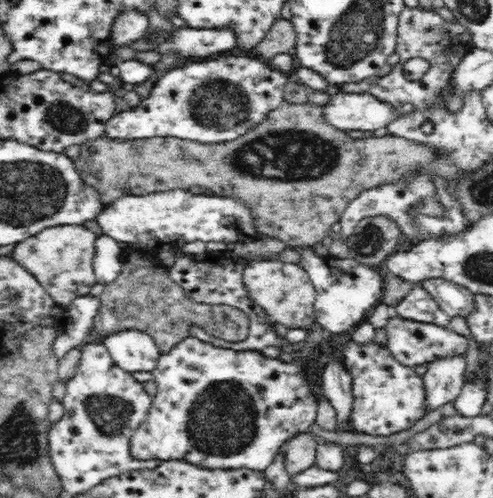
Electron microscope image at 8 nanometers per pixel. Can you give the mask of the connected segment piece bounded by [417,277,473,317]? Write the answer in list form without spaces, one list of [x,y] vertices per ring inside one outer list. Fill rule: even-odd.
[[[426,277],[419,280],[417,284],[431,294],[440,308],[451,317],[456,315],[464,317],[471,309],[473,293],[451,280],[442,277]]]

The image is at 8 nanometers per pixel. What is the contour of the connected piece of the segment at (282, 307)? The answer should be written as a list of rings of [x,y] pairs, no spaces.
[[[282,259],[250,261],[244,267],[242,284],[247,299],[262,309],[272,322],[282,324],[288,330],[306,329],[315,322],[313,312],[317,292],[306,269],[299,263],[286,262]]]

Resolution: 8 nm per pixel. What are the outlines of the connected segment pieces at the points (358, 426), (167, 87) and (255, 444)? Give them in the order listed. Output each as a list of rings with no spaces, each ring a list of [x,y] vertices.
[[[350,340],[342,350],[342,357],[350,369],[355,386],[352,412],[346,426],[338,426],[339,430],[346,434],[386,436],[408,429],[421,418],[423,378],[412,368],[398,364],[387,348],[380,348],[377,344],[356,346]]]
[[[219,56],[214,59],[203,58],[202,61],[190,61],[183,67],[176,69],[166,70],[159,74],[159,80],[155,82],[155,86],[152,93],[147,99],[143,100],[143,104],[136,109],[121,109],[120,113],[109,123],[107,130],[105,131],[105,137],[108,141],[116,141],[116,143],[126,143],[131,141],[140,141],[148,138],[155,137],[175,137],[183,140],[200,142],[200,143],[220,143],[229,142],[233,139],[249,132],[251,125],[258,125],[262,123],[268,114],[271,114],[274,110],[277,110],[280,106],[283,106],[284,94],[286,94],[286,86],[288,86],[288,77],[278,68],[274,68],[268,61],[260,62],[256,60],[256,57],[250,56]]]
[[[196,337],[187,338],[172,348],[170,353],[162,354],[158,362],[158,368],[152,372],[153,380],[158,385],[156,395],[153,397],[152,408],[148,412],[148,416],[142,424],[129,438],[129,457],[138,462],[148,462],[156,464],[161,461],[188,461],[196,463],[203,467],[222,467],[228,469],[250,469],[263,472],[276,460],[276,456],[281,452],[281,449],[293,436],[298,433],[305,433],[312,430],[312,424],[316,424],[318,418],[318,402],[319,395],[316,392],[315,384],[308,375],[308,367],[302,365],[300,361],[284,362],[278,358],[265,356],[262,351],[242,350],[234,351],[233,349],[224,349],[216,347],[210,343],[202,342]]]

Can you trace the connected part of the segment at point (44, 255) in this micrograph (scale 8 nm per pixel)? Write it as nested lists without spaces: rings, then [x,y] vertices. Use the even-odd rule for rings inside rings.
[[[82,224],[51,226],[26,238],[16,246],[12,255],[38,277],[55,304],[63,308],[78,296],[89,294],[92,286],[97,283],[91,265],[96,238],[97,235]]]

